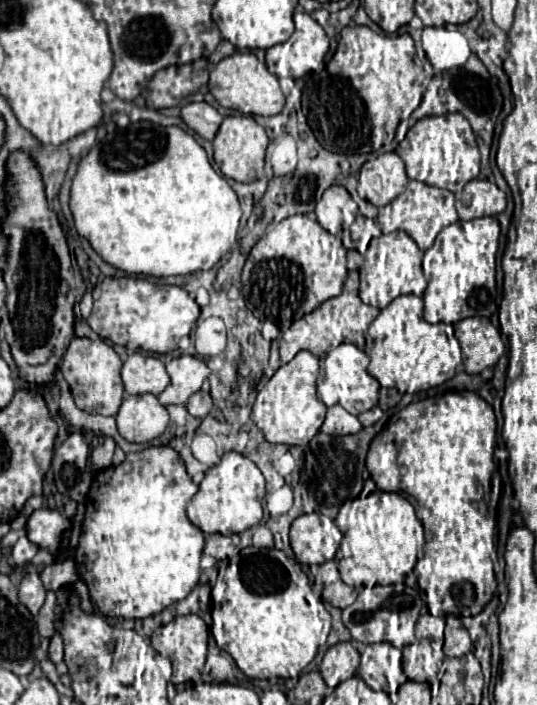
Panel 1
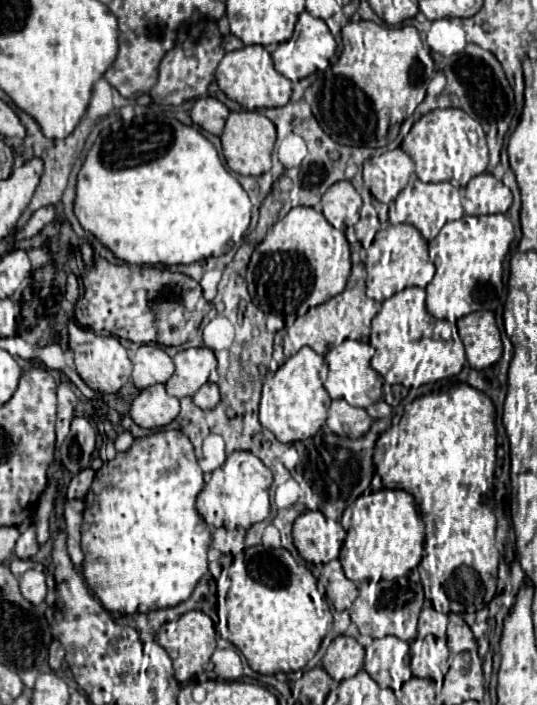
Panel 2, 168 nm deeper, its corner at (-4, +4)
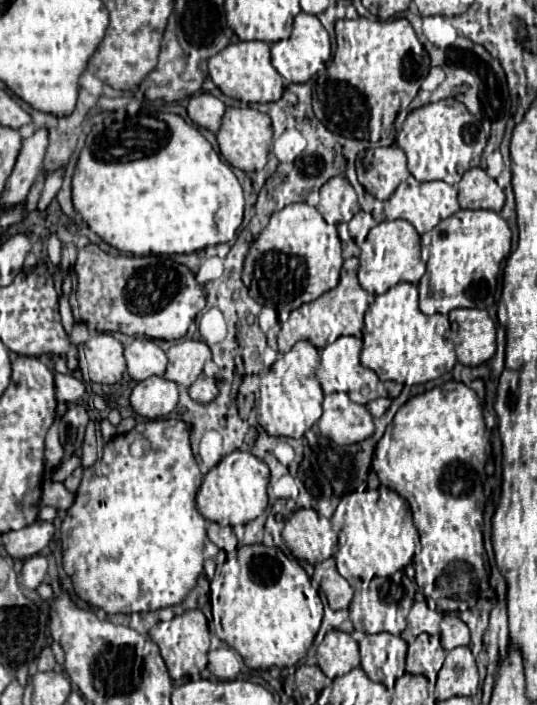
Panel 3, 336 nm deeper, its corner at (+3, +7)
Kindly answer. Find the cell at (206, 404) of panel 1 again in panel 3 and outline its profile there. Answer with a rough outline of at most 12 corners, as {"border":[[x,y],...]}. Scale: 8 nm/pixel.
{"border":[[201,375],[189,395],[197,403],[209,403],[217,397],[213,377]]}

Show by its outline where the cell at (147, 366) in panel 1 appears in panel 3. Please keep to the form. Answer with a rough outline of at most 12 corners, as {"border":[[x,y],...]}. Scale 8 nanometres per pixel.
{"border":[[137,337],[125,347],[127,371],[135,381],[163,375],[165,351]]}

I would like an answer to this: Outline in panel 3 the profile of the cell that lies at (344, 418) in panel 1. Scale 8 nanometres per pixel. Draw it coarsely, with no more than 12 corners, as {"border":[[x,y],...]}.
{"border":[[345,393],[325,395],[317,425],[337,445],[375,431],[367,407]]}

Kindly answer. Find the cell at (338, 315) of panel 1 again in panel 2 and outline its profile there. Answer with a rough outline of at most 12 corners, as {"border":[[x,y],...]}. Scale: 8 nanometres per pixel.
{"border":[[364,264],[348,286],[286,329],[284,356],[326,354],[368,340],[381,303],[364,294]]}

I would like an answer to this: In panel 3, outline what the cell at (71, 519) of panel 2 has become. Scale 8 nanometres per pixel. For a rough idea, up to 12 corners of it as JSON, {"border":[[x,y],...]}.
{"border":[[59,481],[43,483],[41,505],[63,515],[75,495]]}

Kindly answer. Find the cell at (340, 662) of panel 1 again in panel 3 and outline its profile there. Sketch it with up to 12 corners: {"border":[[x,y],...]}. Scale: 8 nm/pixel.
{"border":[[329,631],[317,647],[317,665],[329,679],[359,667],[349,633]]}

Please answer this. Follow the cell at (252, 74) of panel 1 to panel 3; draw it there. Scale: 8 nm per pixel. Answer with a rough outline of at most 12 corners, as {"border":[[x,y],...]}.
{"border":[[239,41],[209,61],[213,83],[243,103],[279,101],[269,43]]}

